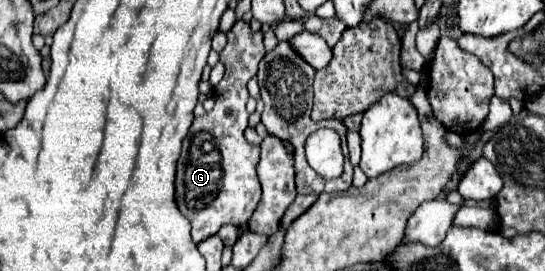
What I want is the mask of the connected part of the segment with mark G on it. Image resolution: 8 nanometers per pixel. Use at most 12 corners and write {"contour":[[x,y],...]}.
{"contour":[[236,20],[216,104],[194,118],[176,204],[194,242],[246,226],[260,148],[246,142],[262,32]]}

